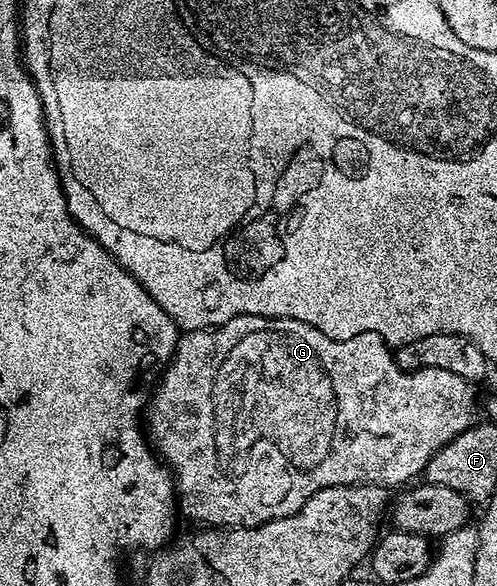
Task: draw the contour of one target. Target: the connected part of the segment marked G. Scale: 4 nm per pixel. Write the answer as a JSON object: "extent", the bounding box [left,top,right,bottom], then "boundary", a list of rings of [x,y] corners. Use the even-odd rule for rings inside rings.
{"extent":[149,315,476,527],"boundary":[[[237,315],[229,323],[217,325],[213,329],[188,329],[180,336],[175,353],[162,370],[163,378],[155,389],[155,398],[150,398],[149,437],[175,479],[178,510],[191,521],[203,521],[207,527],[254,527],[267,521],[276,521],[282,517],[301,511],[301,507],[317,491],[325,487],[338,485],[391,485],[406,486],[410,477],[426,470],[429,459],[441,451],[447,443],[457,439],[476,424],[475,389],[470,381],[453,375],[453,371],[407,368],[395,362],[392,346],[381,335],[362,333],[353,335],[353,339],[338,341],[329,339],[317,327],[301,323],[288,317],[262,317],[261,315]]]}

